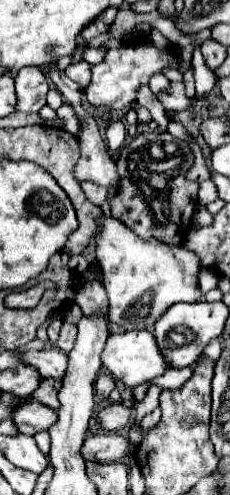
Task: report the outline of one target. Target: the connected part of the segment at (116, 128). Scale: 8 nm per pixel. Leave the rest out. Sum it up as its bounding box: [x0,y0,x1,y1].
[107,120,127,151]

